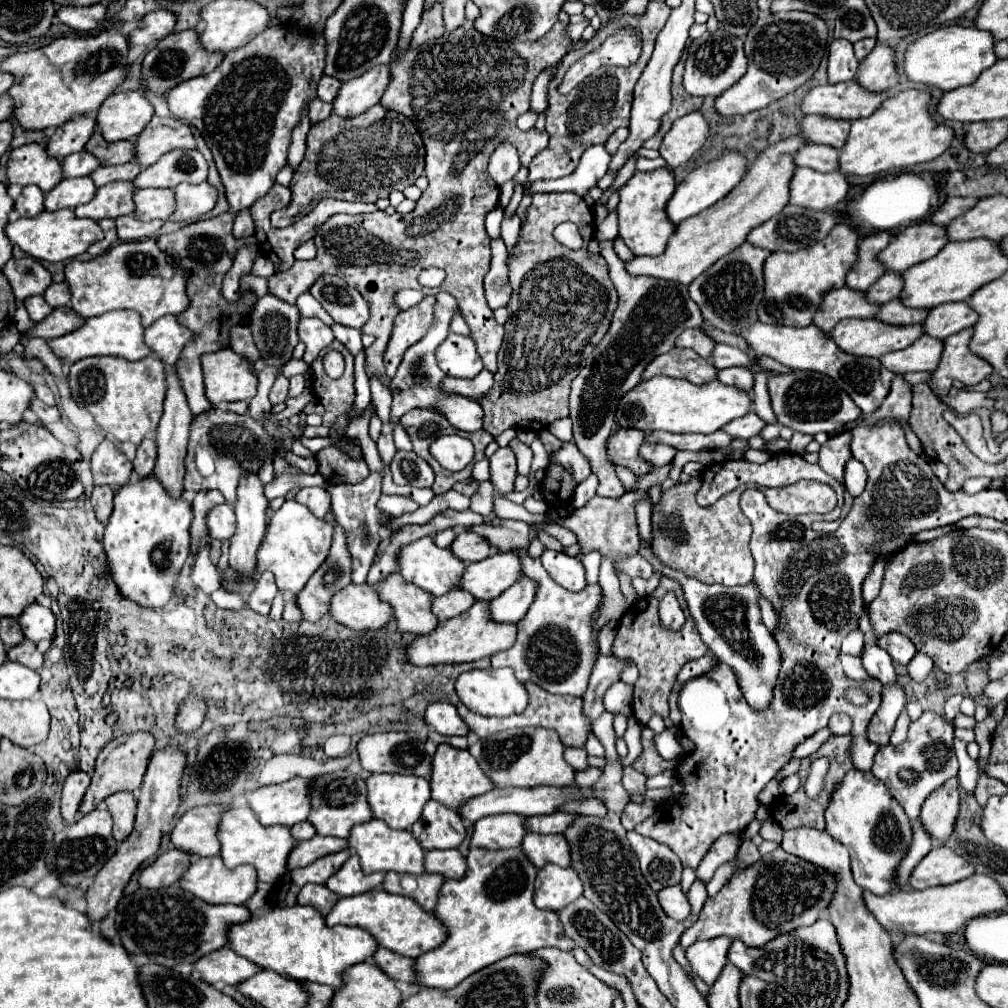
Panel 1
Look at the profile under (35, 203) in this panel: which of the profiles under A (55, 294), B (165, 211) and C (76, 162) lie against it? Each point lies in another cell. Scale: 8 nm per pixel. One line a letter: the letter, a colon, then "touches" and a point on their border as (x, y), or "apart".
A: apart
B: apart
C: apart

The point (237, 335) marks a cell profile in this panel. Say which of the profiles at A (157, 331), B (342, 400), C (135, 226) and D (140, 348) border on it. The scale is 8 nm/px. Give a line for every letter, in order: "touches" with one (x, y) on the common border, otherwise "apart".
A: apart
B: apart
C: apart
D: apart

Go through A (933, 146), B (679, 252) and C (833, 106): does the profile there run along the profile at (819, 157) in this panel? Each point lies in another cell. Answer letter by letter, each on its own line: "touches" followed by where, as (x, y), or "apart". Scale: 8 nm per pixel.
A: touches (839, 159)
B: touches (796, 152)
C: apart

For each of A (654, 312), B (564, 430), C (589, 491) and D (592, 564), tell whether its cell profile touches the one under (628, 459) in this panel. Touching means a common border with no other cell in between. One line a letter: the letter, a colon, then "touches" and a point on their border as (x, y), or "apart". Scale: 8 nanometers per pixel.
A: touches (606, 448)
B: apart
C: apart
D: apart

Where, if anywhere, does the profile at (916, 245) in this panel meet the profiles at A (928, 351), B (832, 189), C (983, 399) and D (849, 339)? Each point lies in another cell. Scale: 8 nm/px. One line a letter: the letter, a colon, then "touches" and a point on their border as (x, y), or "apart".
A: apart
B: apart
C: apart
D: apart

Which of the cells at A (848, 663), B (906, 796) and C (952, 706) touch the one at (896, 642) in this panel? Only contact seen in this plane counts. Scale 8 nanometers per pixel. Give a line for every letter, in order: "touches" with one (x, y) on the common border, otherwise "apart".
A: apart
B: apart
C: apart

